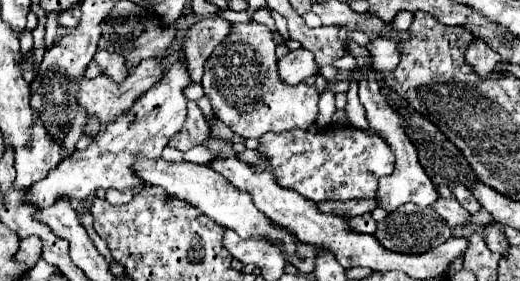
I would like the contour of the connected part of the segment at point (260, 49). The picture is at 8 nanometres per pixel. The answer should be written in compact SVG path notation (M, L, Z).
M253 20L231 24L229 36L205 62L201 84L217 120L243 138L261 138L267 132L285 132L293 128L309 130L317 116L319 94L315 86L285 86L279 82L273 34L265 24Z

